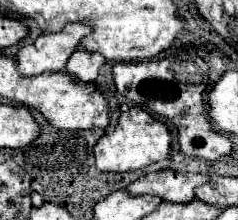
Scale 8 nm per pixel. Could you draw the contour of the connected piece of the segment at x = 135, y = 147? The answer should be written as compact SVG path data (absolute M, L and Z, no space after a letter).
M131 107L127 113L121 113L117 127L97 141L93 153L95 153L97 169L111 173L125 173L125 171L143 169L151 163L165 159L169 155L169 145L171 145L171 135L167 127L155 121L141 107Z

